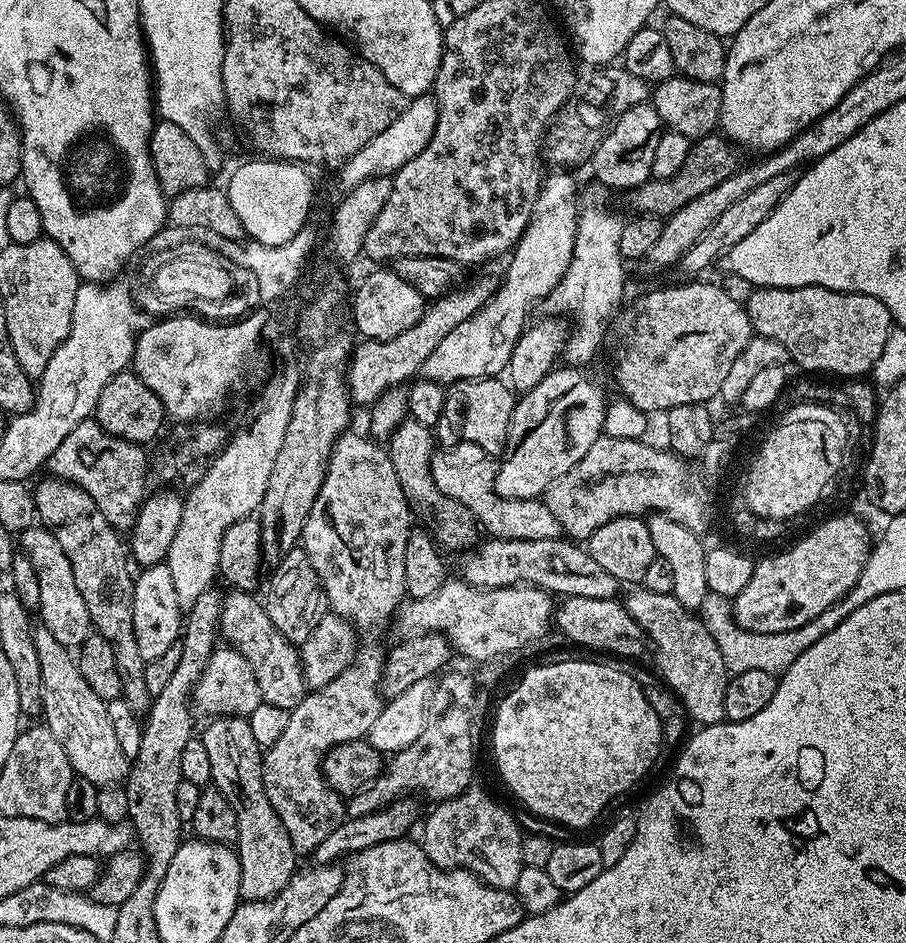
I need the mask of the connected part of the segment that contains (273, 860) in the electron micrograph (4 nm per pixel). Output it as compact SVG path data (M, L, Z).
M217 716L207 721L202 739L206 746L206 755L210 757L210 774L212 784L230 802L236 819L235 851L240 857L240 894L244 900L271 900L288 884L293 872L297 871L298 854L292 849L290 838L286 834L286 826L274 814L274 806L270 806L270 798L266 798L266 790L262 786L262 747L254 738L249 721L245 717Z

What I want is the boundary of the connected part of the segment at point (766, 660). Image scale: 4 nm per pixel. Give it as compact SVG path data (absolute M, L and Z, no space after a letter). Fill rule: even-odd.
M709 592L705 597L702 606L698 609L698 615L704 621L706 630L710 630L710 638L718 642L718 651L721 652L722 662L729 673L735 674L742 670L766 670L773 674L783 674L803 652L810 650L810 646L818 642L818 638L826 638L826 634L830 634L830 630L834 630L838 622L846 622L846 618L854 614L854 610L866 606L865 600L852 600L851 594L847 599L850 600L848 604L834 602L834 606L822 610L818 618L810 618L810 622L798 626L798 630L786 630L782 634L762 634L740 628L736 619L732 617L729 597L719 596L713 592Z

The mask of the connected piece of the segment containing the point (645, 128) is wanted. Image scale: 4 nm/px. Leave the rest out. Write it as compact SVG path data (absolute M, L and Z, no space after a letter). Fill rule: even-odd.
M651 103L639 104L617 116L591 158L590 167L596 171L595 179L609 190L627 190L645 184L652 176L654 146L658 146L661 131L660 119Z

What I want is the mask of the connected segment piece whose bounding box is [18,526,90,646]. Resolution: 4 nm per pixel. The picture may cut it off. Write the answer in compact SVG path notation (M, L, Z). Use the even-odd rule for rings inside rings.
M43 526L25 528L19 533L18 544L22 552L28 556L38 578L40 591L40 614L43 627L58 638L65 646L78 646L90 634L86 602L82 602L82 594L78 594L78 586L74 586L74 570L70 570L70 558L62 554L62 546L58 546L58 538L50 534Z

